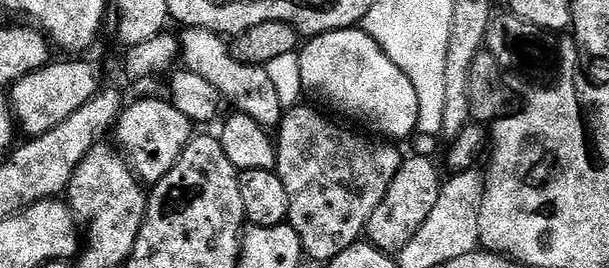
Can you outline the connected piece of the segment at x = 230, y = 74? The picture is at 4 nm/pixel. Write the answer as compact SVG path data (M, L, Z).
M188 27L183 32L184 34L179 34L178 37L183 68L194 71L194 75L202 75L202 79L208 80L213 87L218 87L227 102L233 101L239 112L250 115L250 119L254 119L258 124L265 127L279 126L286 111L278 100L278 91L265 66L240 61L233 46L229 42L227 45L224 42L227 40L211 29Z

